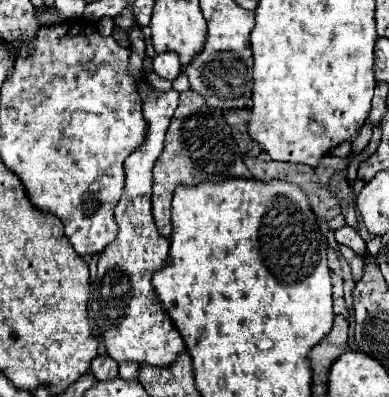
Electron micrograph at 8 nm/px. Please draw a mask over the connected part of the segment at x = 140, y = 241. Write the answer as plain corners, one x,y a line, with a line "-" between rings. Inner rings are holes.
134,26
128,32
130,40
130,76
136,80
140,98
142,98
142,108
144,108
144,120
148,124
146,138
142,146
138,146
124,162
126,170
126,186
120,202
116,204
114,216
118,222
118,238
106,246
106,250
100,254
98,260
98,274
96,280
92,282
92,308
90,312
94,314
94,320
98,324
98,330
104,338
108,354
118,362
138,362
138,364
150,364
150,366
168,366
174,362
178,354
182,354
184,340
176,326
172,324
172,318
168,316
166,308
160,304
154,286
152,286
152,274
160,270
164,260
168,258
168,248
170,242
164,238
152,216
152,166
158,160
162,146
164,146
164,134
168,130
168,124
172,120
172,114
178,106
178,92
168,90
168,92
158,92
146,78
144,72
144,34
138,26

